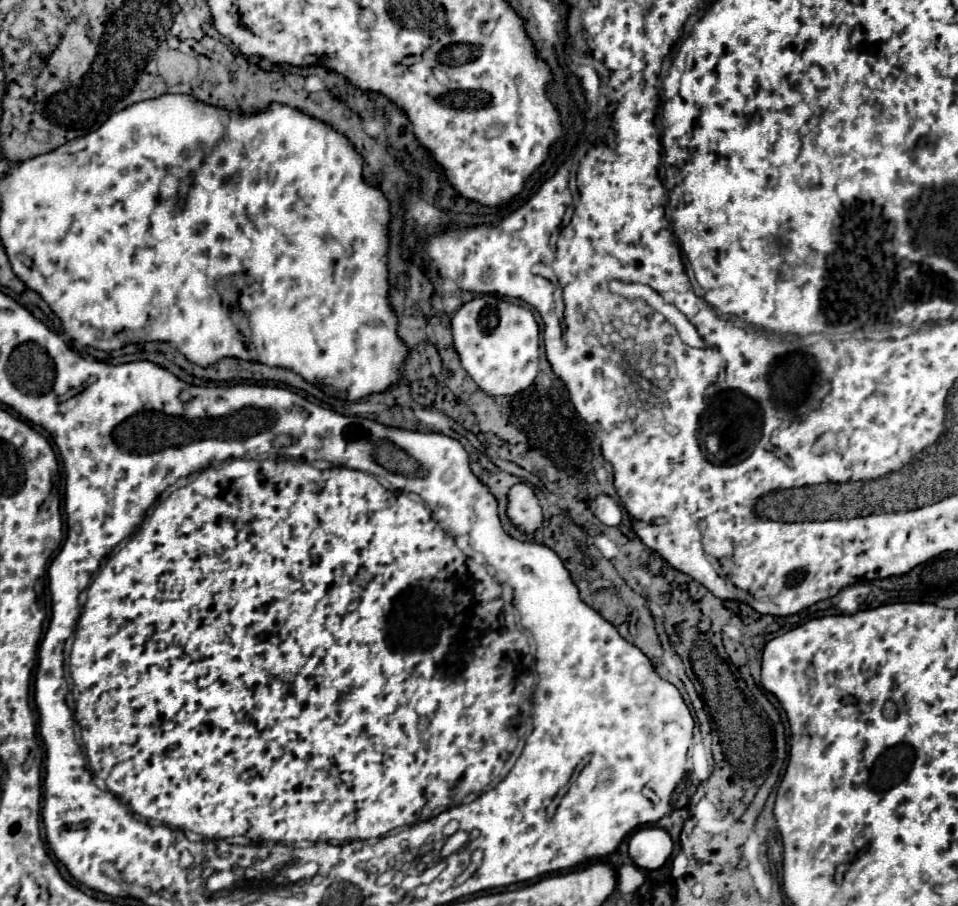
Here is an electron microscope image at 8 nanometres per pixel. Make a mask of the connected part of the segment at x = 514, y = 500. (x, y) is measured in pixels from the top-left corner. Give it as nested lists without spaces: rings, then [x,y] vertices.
[[[525,482],[515,484],[509,492],[507,514],[519,526],[521,532],[537,530],[543,524],[543,514],[541,514],[541,506],[539,506],[535,488]]]

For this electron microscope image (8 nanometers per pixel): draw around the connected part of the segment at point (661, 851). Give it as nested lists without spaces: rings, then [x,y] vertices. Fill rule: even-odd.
[[[641,828],[629,838],[629,856],[647,872],[661,868],[671,856],[671,850],[673,842],[663,828]]]

